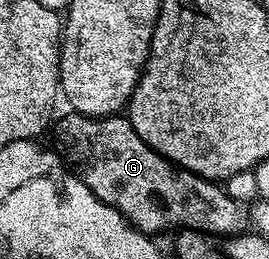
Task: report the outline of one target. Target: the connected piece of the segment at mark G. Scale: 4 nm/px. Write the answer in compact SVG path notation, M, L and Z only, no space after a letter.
M67 114L54 123L59 154L94 197L123 215L137 231L153 233L172 227L233 237L249 230L250 211L245 204L234 201L219 182L190 173L150 149L123 114L106 115L102 119Z

